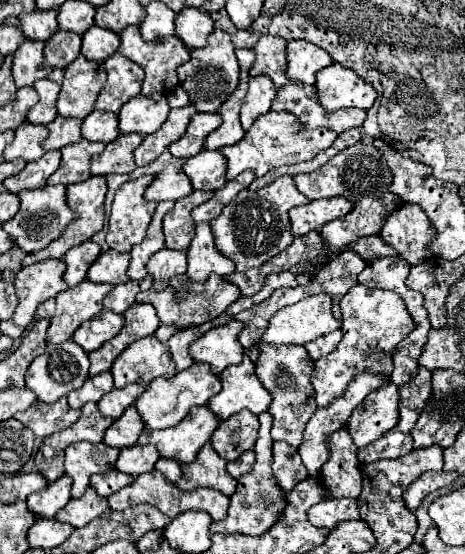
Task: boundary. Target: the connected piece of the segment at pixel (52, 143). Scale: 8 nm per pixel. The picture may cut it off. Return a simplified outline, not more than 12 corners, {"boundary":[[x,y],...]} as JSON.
{"boundary":[[57,116],[43,150],[81,140],[81,120]]}

